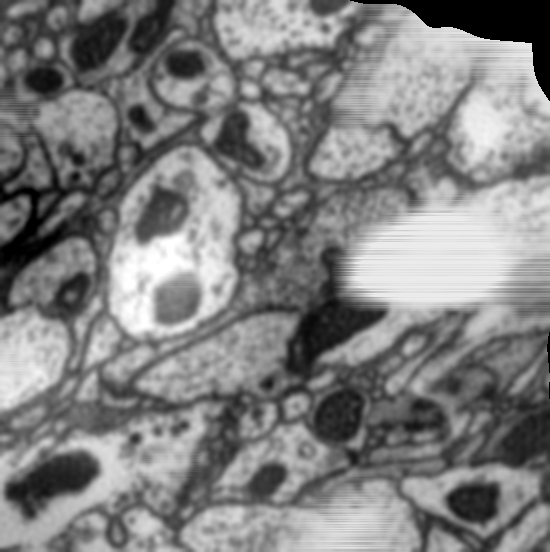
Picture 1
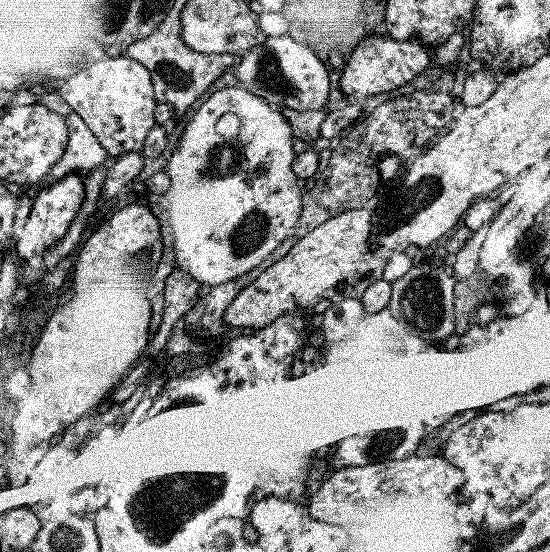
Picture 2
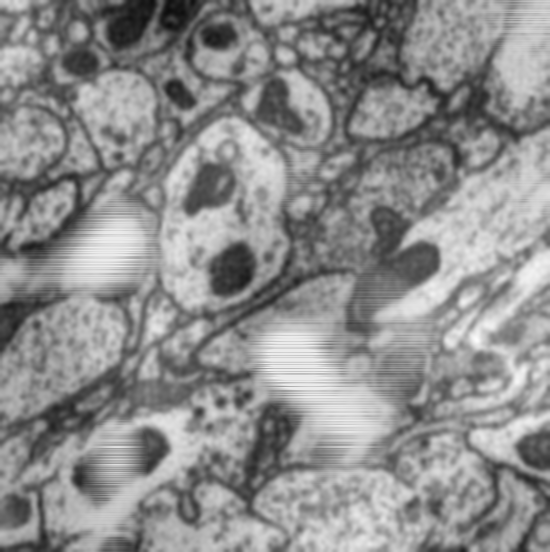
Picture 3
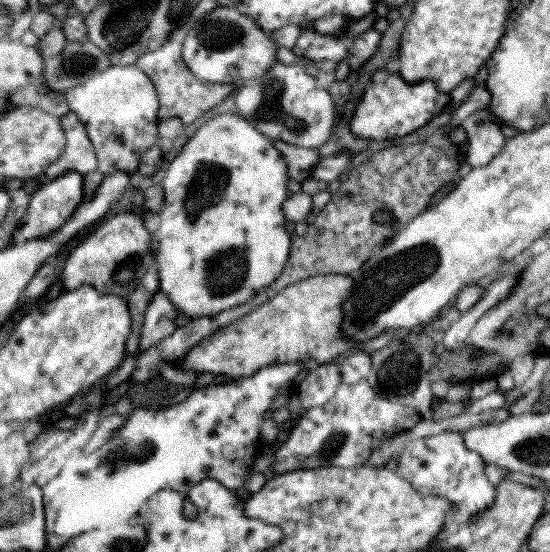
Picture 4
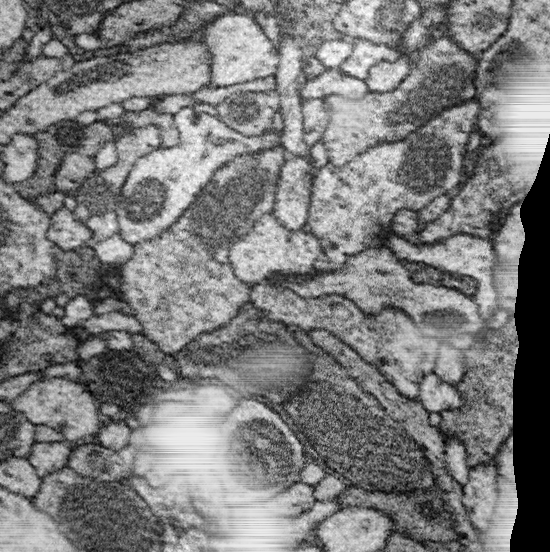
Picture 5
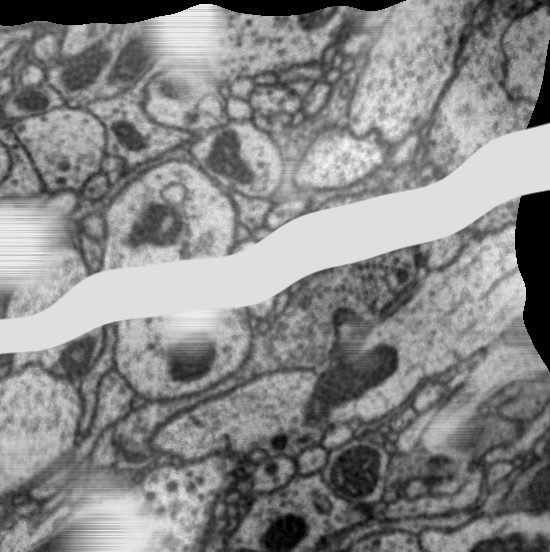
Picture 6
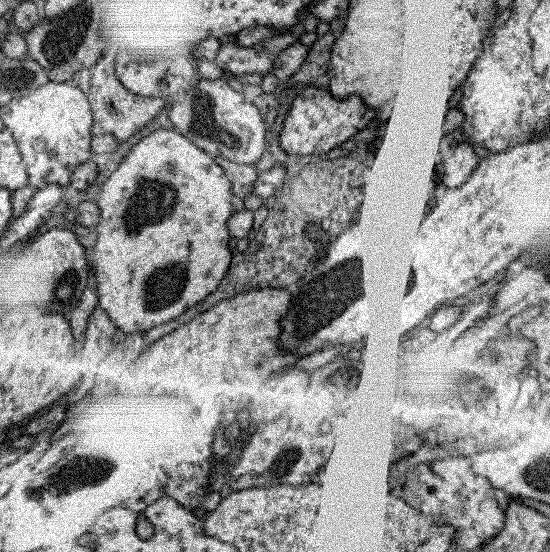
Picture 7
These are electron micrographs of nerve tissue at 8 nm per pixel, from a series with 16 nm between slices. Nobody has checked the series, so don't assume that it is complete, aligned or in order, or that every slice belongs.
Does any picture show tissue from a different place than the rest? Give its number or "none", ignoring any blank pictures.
5

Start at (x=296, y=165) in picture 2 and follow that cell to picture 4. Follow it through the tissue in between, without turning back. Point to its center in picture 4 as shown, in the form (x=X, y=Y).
(x=296, y=209)

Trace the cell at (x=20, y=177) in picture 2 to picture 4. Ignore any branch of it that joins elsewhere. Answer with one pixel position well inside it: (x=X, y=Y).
(x=29, y=140)

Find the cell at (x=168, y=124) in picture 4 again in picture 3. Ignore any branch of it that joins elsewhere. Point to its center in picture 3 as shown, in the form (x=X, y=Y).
(x=166, y=128)

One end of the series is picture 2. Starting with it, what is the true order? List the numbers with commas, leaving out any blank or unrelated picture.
2, 6, 3, 1, 7, 4

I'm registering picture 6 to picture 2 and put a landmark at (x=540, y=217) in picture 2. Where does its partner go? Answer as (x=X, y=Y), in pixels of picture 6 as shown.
(x=486, y=408)

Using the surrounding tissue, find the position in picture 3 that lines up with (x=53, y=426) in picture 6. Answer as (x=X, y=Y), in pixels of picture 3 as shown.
(x=99, y=345)

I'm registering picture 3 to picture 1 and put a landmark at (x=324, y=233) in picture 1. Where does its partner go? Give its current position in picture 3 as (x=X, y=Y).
(x=371, y=193)

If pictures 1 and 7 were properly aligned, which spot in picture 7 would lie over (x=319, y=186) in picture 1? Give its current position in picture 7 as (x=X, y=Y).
(x=292, y=161)

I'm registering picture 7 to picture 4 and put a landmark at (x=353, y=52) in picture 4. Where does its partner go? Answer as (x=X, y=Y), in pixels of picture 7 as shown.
(x=278, y=66)

